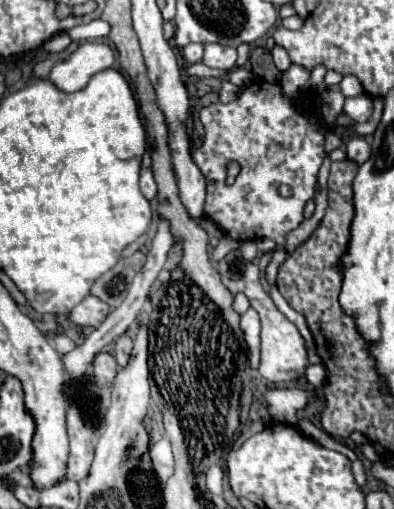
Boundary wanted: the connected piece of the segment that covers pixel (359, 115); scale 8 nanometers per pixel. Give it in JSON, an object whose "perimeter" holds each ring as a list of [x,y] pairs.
{"perimeter":[[[360,94],[360,96],[354,96],[354,98],[346,98],[344,112],[354,122],[366,122],[372,116],[372,98],[368,94]]]}

